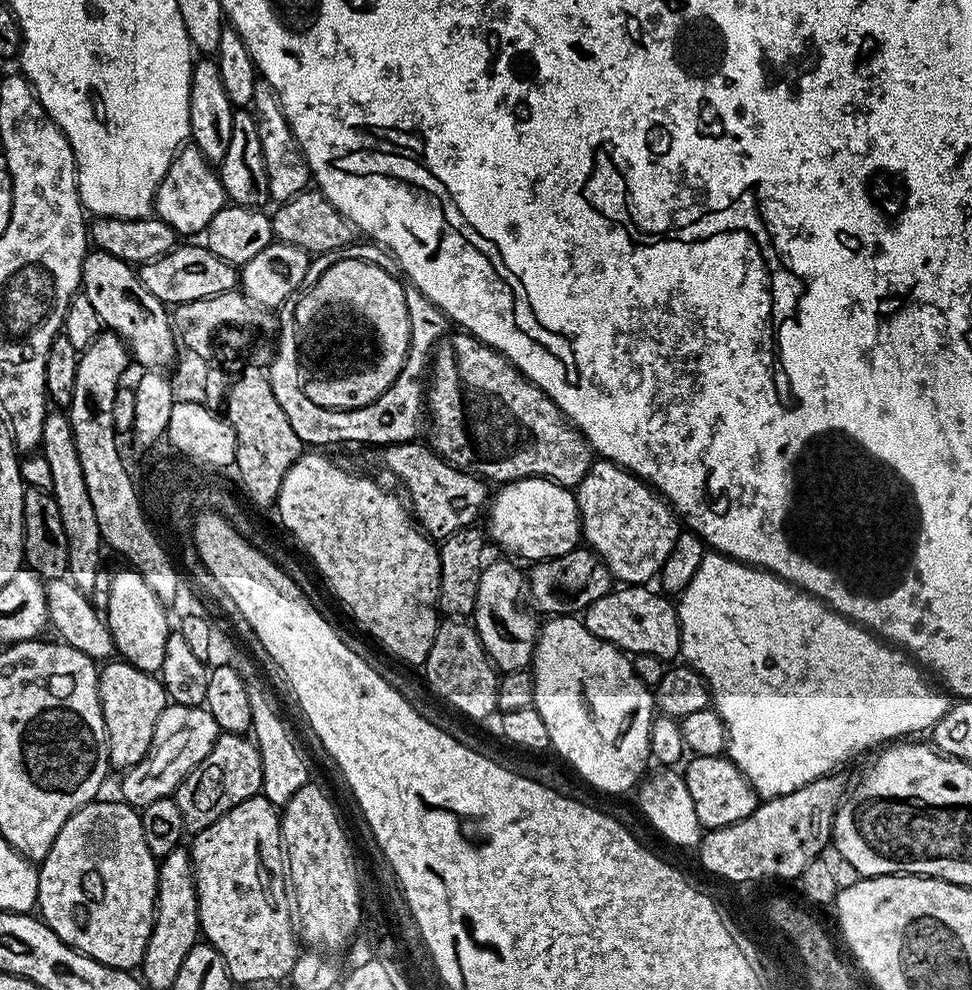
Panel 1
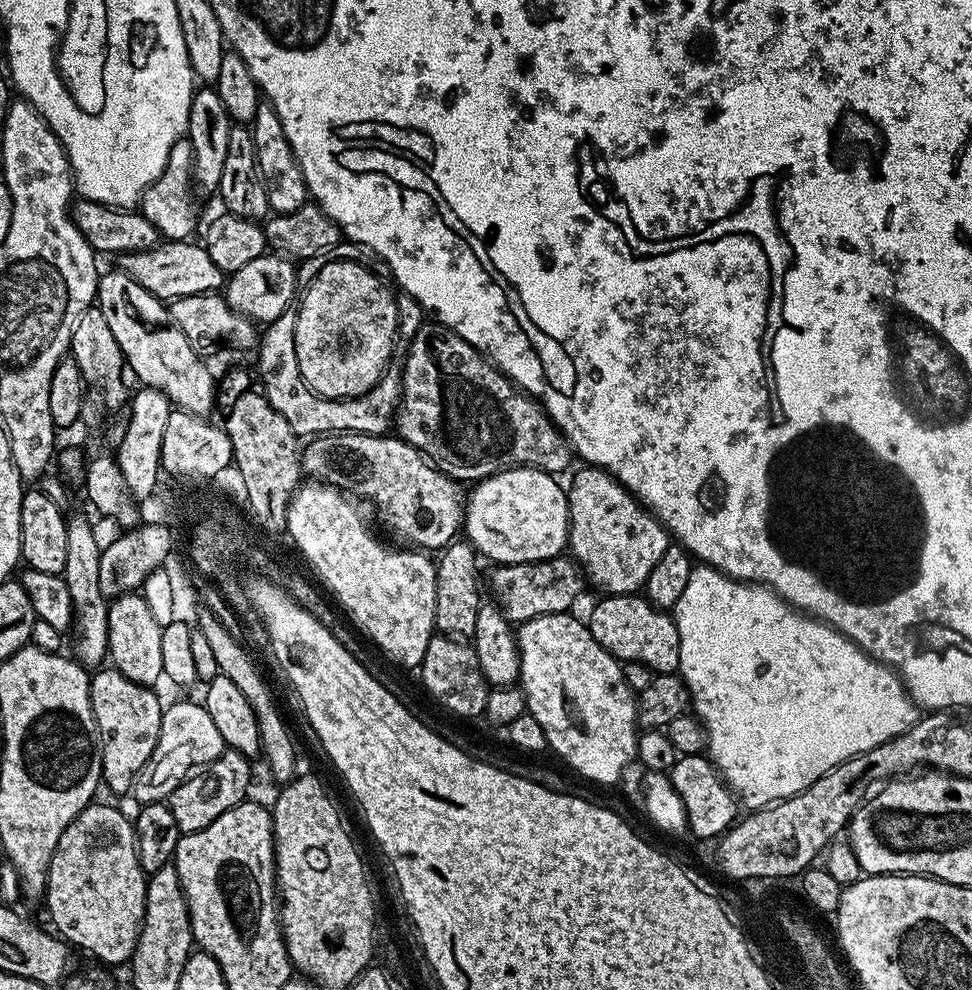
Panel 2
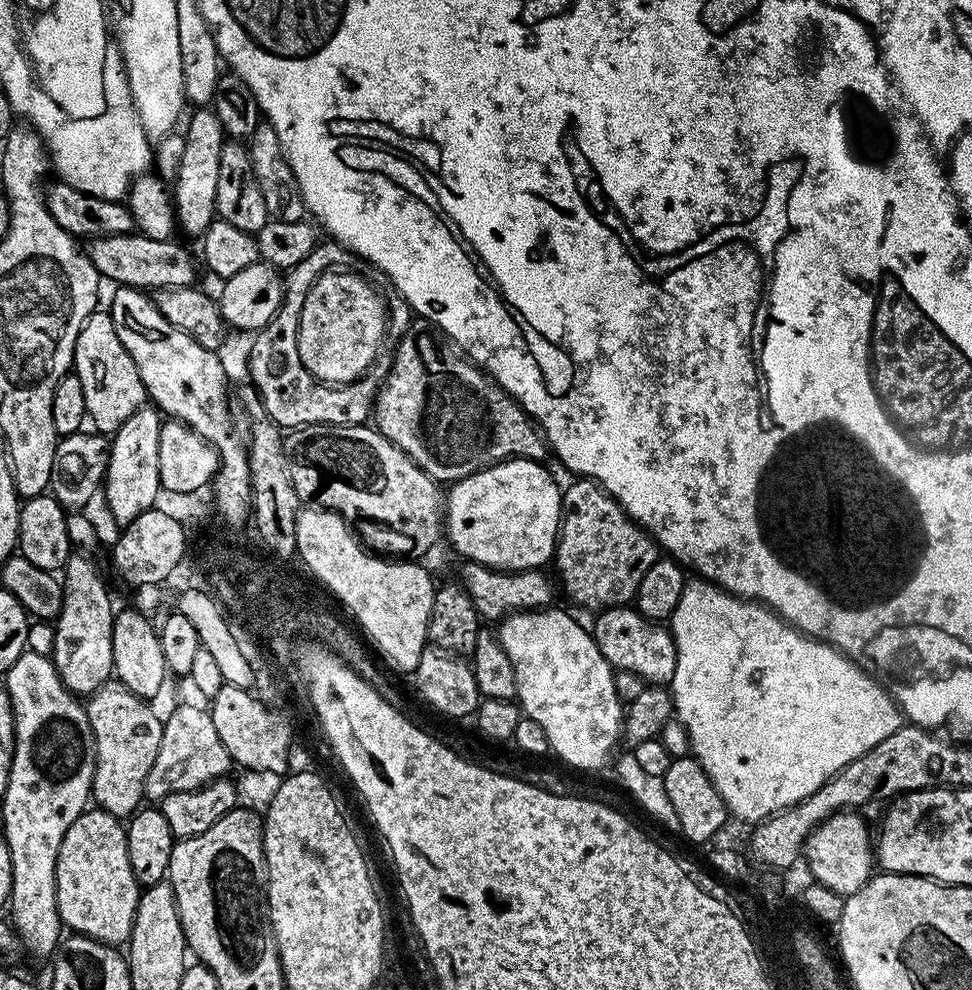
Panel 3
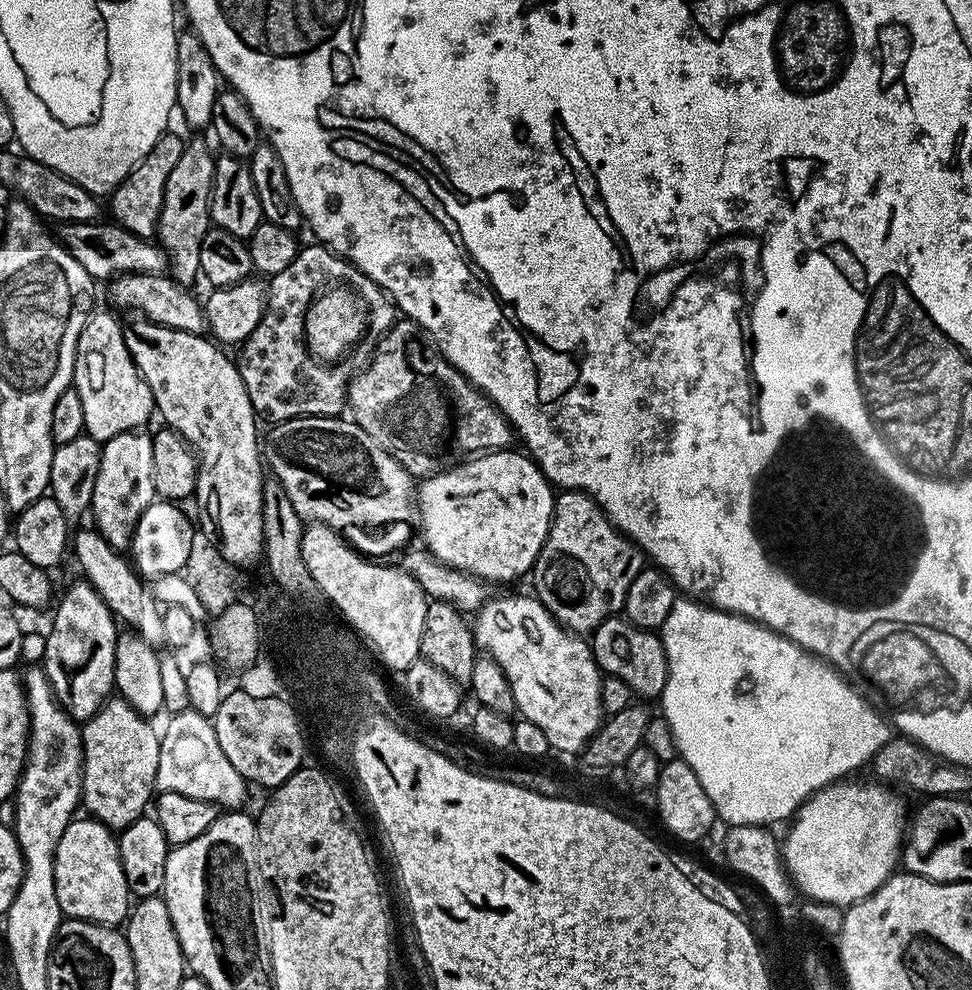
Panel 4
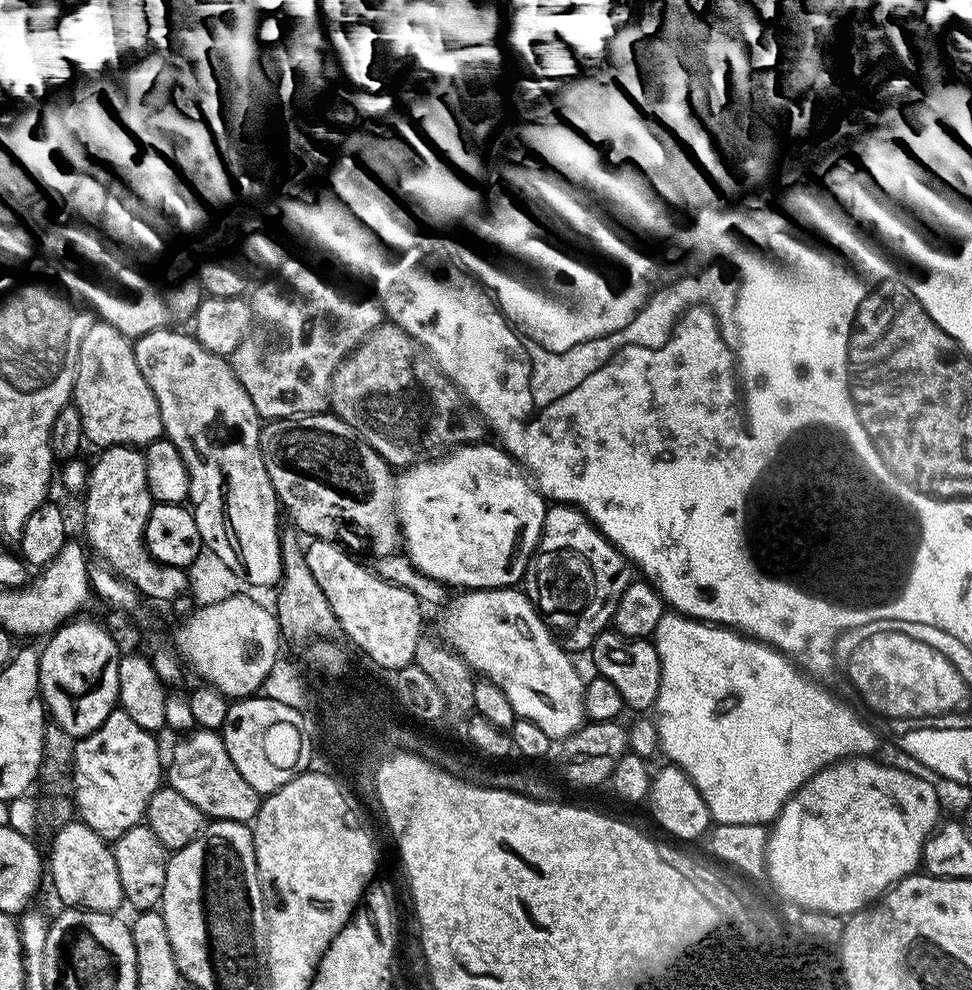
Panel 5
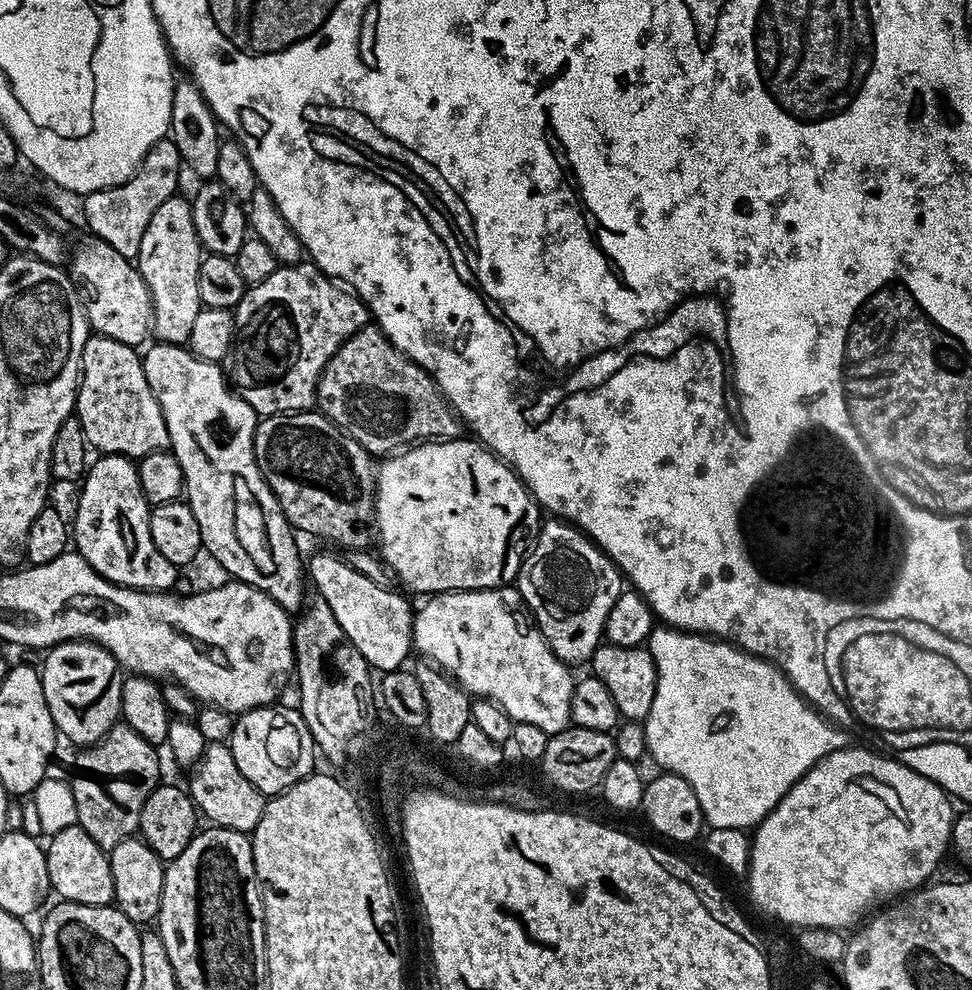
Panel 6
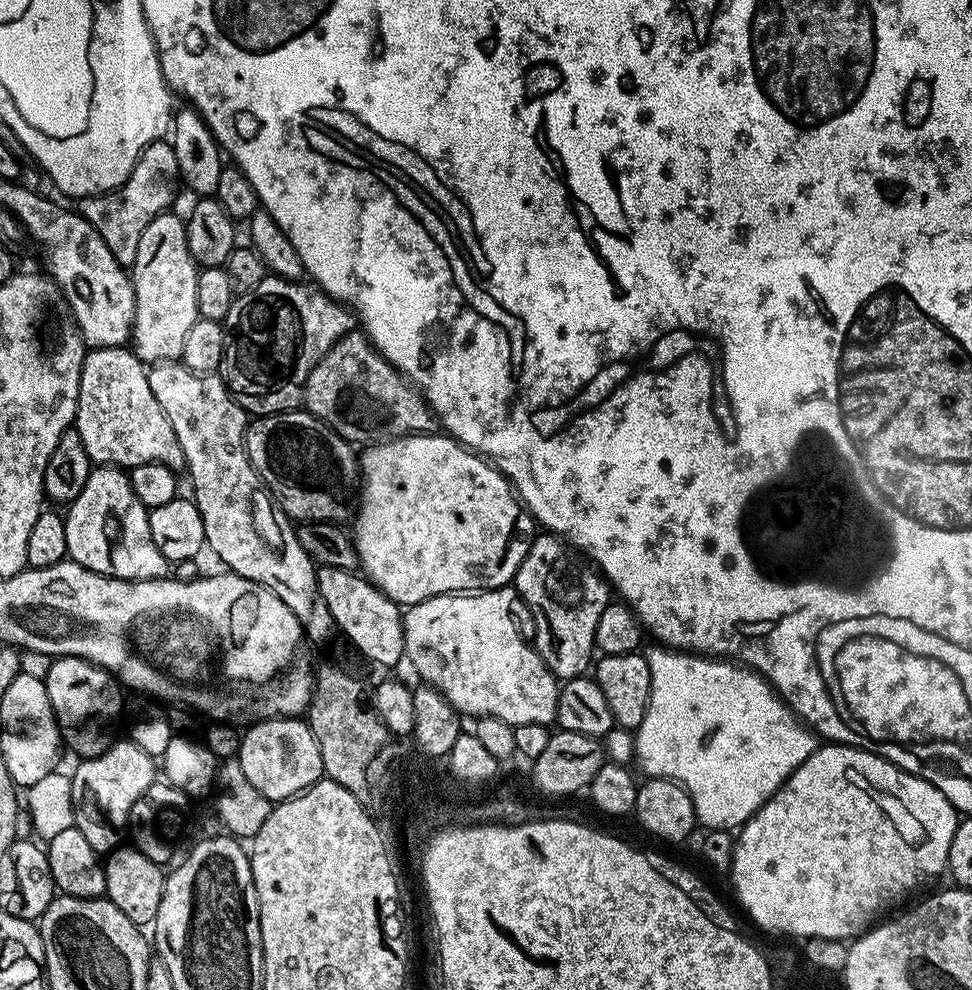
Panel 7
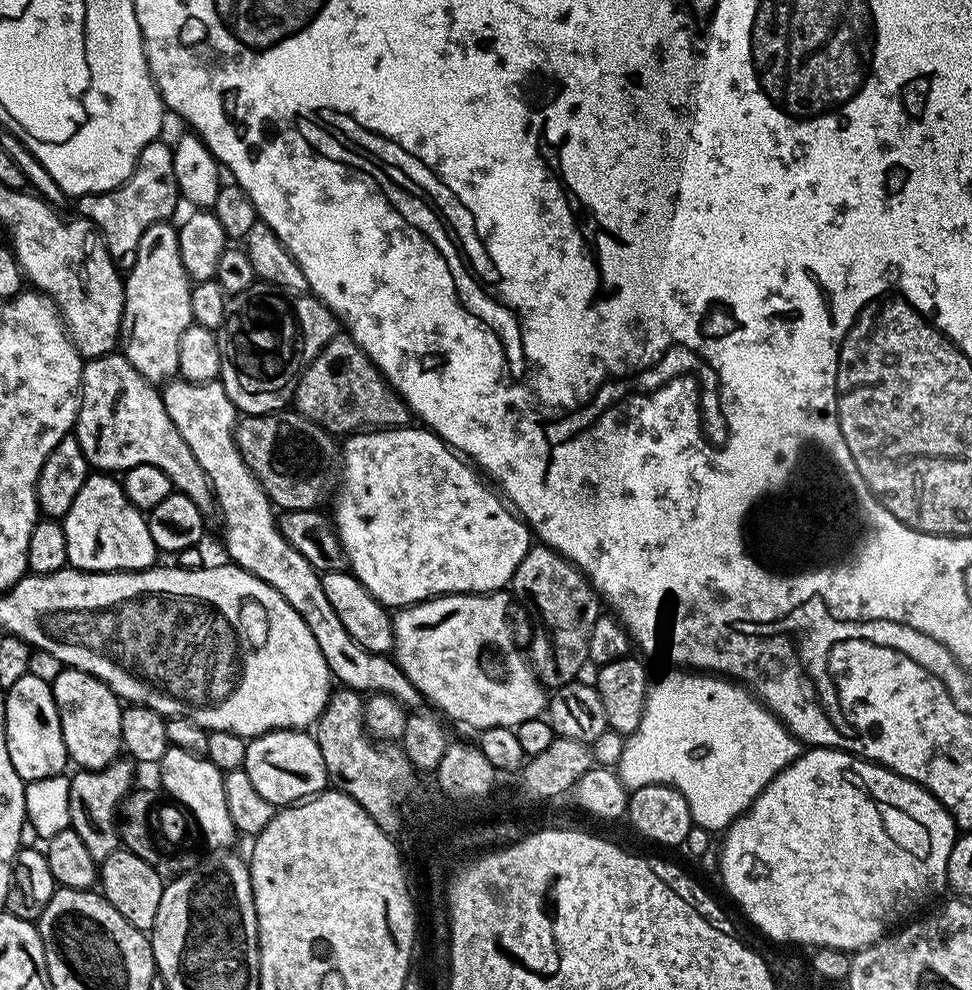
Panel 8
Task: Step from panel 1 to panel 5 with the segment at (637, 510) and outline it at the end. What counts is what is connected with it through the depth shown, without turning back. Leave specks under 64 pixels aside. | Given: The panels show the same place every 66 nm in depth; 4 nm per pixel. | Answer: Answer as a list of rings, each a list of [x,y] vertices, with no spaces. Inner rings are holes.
[[[555,502],[545,507],[542,534],[528,559],[522,591],[569,653],[591,649],[598,634],[611,625],[618,598],[633,579],[633,565],[592,525],[582,509]]]

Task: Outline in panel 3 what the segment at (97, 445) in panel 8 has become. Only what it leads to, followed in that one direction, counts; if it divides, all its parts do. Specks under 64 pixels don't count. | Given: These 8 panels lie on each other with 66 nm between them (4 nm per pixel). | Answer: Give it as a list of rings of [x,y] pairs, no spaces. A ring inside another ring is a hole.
[[[97,310],[88,317],[76,339],[74,375],[82,378],[86,397],[87,419],[97,433],[114,434],[139,408],[145,407],[144,383],[134,366],[134,358],[126,354],[126,346],[118,342],[114,322],[107,311]]]

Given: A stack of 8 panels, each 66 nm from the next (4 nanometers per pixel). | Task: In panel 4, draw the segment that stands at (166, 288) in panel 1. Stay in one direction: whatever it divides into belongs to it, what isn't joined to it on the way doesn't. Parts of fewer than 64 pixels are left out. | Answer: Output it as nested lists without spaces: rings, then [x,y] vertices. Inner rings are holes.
[[[78,221],[76,223],[61,223],[58,239],[67,252],[90,274],[93,281],[111,281],[118,276],[127,276],[129,272],[139,276],[154,276],[163,273],[168,268],[168,257],[159,243],[143,240],[141,236],[130,234],[130,230],[120,227],[115,222]]]

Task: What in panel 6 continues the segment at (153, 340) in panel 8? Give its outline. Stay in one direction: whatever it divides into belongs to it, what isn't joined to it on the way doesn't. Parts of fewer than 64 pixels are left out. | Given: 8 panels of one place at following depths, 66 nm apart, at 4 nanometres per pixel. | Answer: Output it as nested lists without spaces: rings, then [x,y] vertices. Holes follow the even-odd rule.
[[[177,194],[172,196],[166,202],[162,202],[162,206],[158,206],[158,210],[154,214],[154,218],[150,218],[150,226],[146,226],[146,234],[142,234],[142,246],[138,250],[135,258],[135,266],[140,271],[140,277],[146,282],[148,293],[152,299],[152,332],[155,339],[161,344],[178,344],[187,345],[190,338],[190,330],[194,330],[194,318],[198,318],[198,314],[202,311],[202,305],[198,298],[198,266],[202,259],[202,249],[198,242],[198,234],[194,234],[194,218],[192,217],[192,206],[187,199],[183,200],[183,195]]]

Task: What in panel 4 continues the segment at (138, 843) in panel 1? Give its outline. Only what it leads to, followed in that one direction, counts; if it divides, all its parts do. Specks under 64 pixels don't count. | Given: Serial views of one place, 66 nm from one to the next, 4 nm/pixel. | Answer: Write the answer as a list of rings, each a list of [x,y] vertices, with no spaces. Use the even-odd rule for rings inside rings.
[[[73,818],[68,823],[62,842],[58,842],[54,858],[54,890],[58,890],[58,906],[70,920],[123,925],[130,911],[130,893],[120,861],[117,833],[100,820],[80,819]]]

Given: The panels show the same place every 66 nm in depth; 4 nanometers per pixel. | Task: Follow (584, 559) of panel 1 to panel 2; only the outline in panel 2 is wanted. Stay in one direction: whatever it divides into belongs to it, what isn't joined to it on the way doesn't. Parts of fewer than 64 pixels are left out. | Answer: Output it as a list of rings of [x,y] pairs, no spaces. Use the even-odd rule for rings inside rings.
[[[561,554],[549,560],[522,562],[521,564],[498,564],[489,567],[486,584],[492,587],[495,603],[500,605],[508,623],[519,626],[539,616],[549,616],[568,612],[576,604],[576,599],[586,589],[586,577],[581,565],[571,555]]]

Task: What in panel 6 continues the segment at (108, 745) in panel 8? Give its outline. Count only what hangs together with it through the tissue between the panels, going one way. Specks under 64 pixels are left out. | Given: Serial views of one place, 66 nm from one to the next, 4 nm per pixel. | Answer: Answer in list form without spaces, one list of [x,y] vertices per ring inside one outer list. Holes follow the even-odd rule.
[[[67,640],[43,653],[44,668],[39,669],[46,706],[54,718],[56,731],[76,746],[91,746],[121,719],[122,669],[120,663],[101,646],[86,640]]]

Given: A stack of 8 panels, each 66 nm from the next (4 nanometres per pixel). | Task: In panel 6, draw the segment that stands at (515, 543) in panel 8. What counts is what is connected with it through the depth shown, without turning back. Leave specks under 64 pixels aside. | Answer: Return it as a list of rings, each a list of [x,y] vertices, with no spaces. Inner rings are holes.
[[[472,438],[437,440],[427,444],[417,444],[381,459],[376,469],[374,525],[376,524],[376,532],[380,535],[378,555],[388,565],[393,577],[399,583],[401,580],[409,588],[409,590],[407,589],[409,593],[428,592],[424,594],[439,594],[441,592],[470,592],[482,588],[498,588],[511,585],[515,581],[516,575],[520,572],[520,562],[526,552],[524,532],[530,531],[529,533],[531,533],[537,527],[538,519],[536,520],[536,512],[538,513],[538,505],[532,499],[531,492],[524,487],[519,476],[499,456],[495,456],[483,444]]]

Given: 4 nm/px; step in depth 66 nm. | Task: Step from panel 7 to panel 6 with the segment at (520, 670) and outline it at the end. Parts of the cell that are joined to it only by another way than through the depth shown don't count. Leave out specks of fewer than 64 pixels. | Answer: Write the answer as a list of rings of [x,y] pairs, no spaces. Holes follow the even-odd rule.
[[[501,586],[498,588],[482,588],[470,592],[441,592],[433,595],[431,598],[425,599],[421,608],[415,609],[412,618],[412,643],[415,651],[421,652],[425,661],[436,665],[442,672],[448,673],[465,692],[471,694],[473,697],[482,700],[492,700],[502,710],[506,710],[508,717],[513,722],[521,724],[522,722],[530,722],[530,726],[538,726],[541,730],[546,730],[549,734],[553,732],[561,732],[563,728],[569,727],[570,724],[570,694],[572,693],[572,686],[574,683],[574,676],[571,676],[569,665],[563,664],[560,659],[550,650],[550,646],[542,638],[540,629],[536,627],[535,623],[527,622],[520,628],[520,624],[516,621],[516,611],[521,611],[522,601],[520,593],[512,586]]]

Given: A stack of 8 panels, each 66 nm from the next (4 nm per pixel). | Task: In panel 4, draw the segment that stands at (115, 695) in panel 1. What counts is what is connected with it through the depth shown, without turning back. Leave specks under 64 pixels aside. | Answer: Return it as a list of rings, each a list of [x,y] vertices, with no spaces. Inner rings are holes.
[[[109,698],[104,701],[97,712],[88,720],[83,721],[80,733],[82,734],[82,742],[84,743],[84,790],[82,793],[82,804],[86,809],[88,807],[87,815],[93,820],[100,820],[108,828],[113,830],[122,830],[126,826],[130,826],[130,822],[134,822],[139,816],[145,815],[144,808],[153,803],[154,789],[156,786],[156,775],[158,774],[158,754],[160,753],[160,738],[161,733],[158,728],[152,725],[153,721],[149,717],[141,716],[138,710],[134,710],[134,706],[130,706],[130,702],[121,700],[119,698]]]

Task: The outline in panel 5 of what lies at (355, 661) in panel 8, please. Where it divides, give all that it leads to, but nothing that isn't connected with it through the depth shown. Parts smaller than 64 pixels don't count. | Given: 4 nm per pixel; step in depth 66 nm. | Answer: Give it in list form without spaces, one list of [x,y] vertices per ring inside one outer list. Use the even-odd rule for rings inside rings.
[[[165,326],[134,340],[134,358],[142,378],[150,386],[158,402],[164,436],[182,454],[190,478],[188,502],[197,523],[201,543],[205,549],[214,552],[224,564],[244,580],[245,585],[256,588],[275,589],[280,583],[282,562],[280,561],[279,522],[282,509],[276,498],[276,491],[266,474],[260,449],[262,418],[250,402],[250,394],[242,390],[238,378],[232,373],[232,365],[225,357],[215,356],[196,341],[195,335],[171,332]]]

